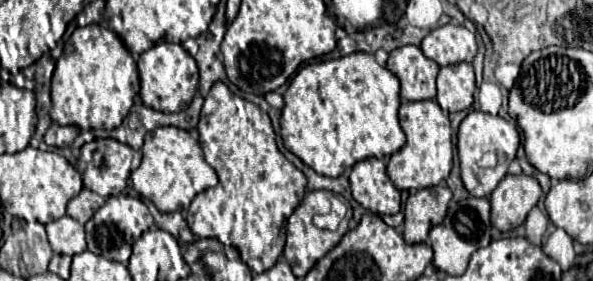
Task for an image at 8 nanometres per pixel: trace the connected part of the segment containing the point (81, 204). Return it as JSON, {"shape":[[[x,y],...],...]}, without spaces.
{"shape":[[[83,188],[67,206],[67,216],[75,218],[79,224],[85,224],[101,206],[105,204],[105,198]]]}

